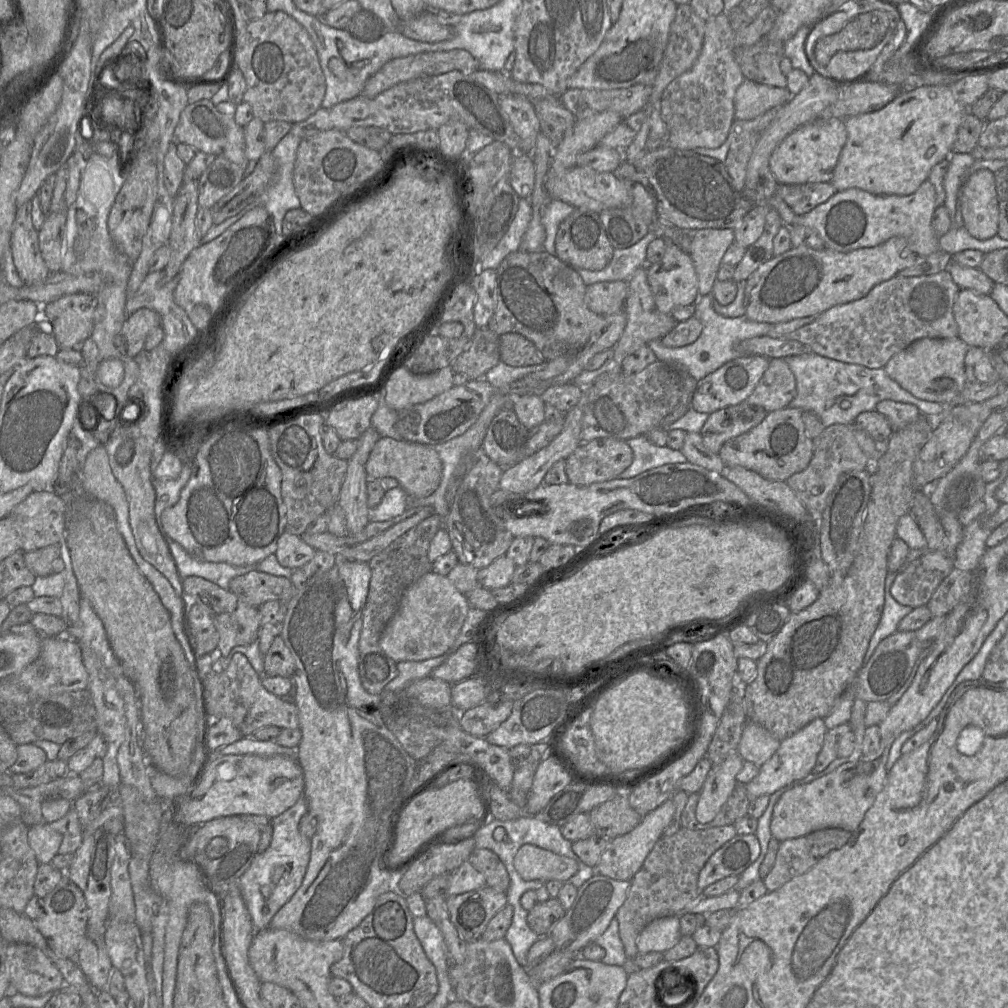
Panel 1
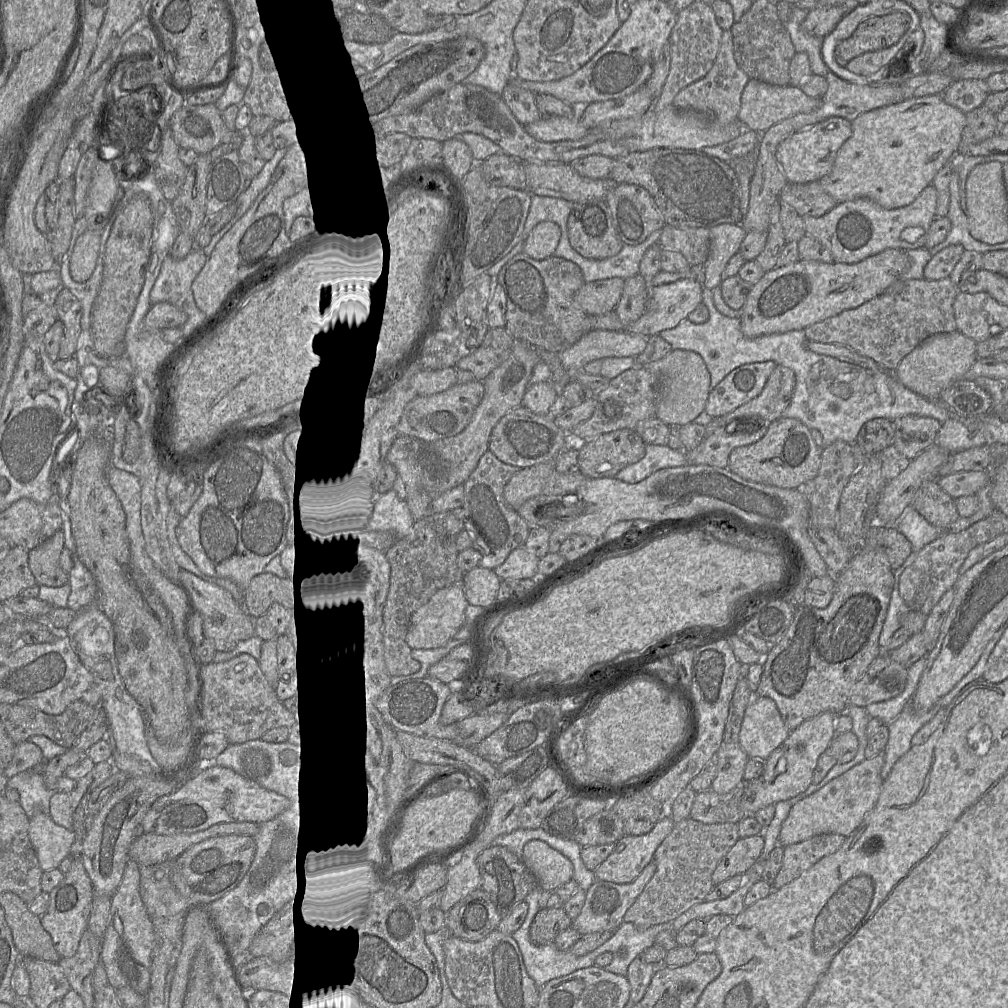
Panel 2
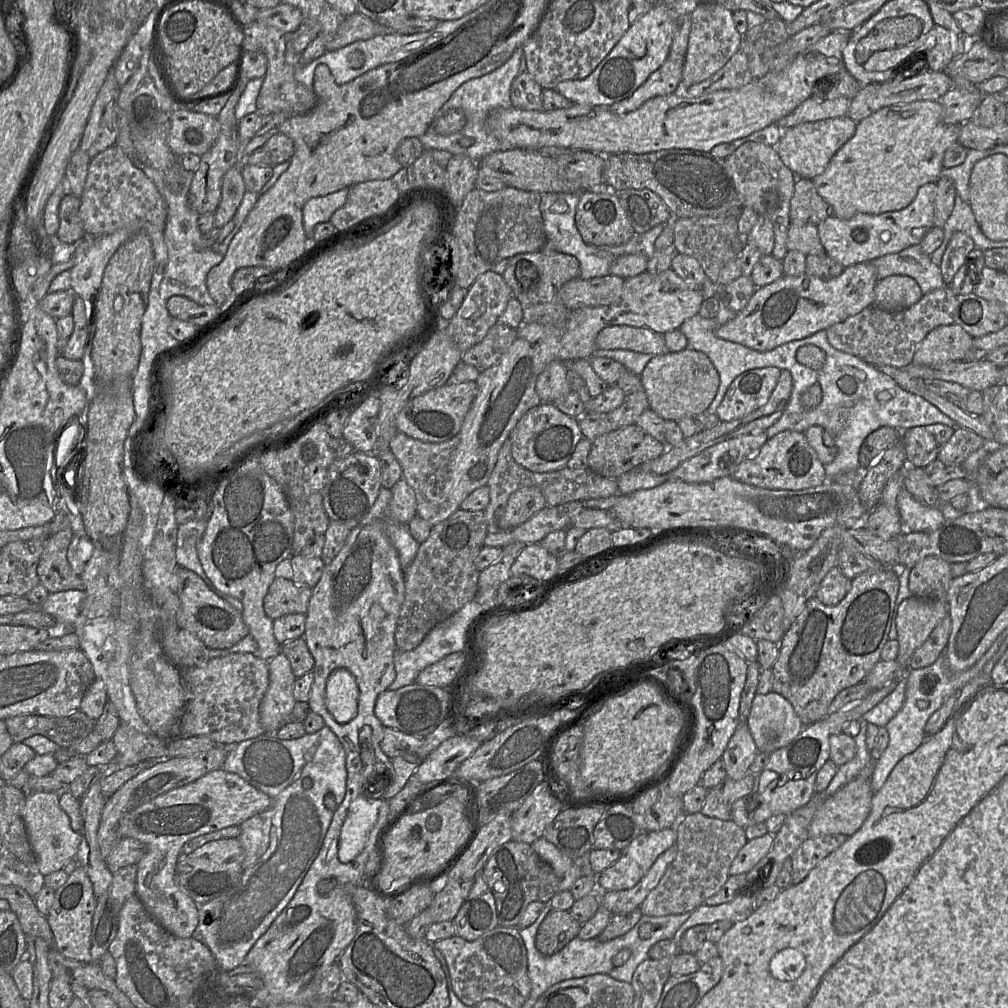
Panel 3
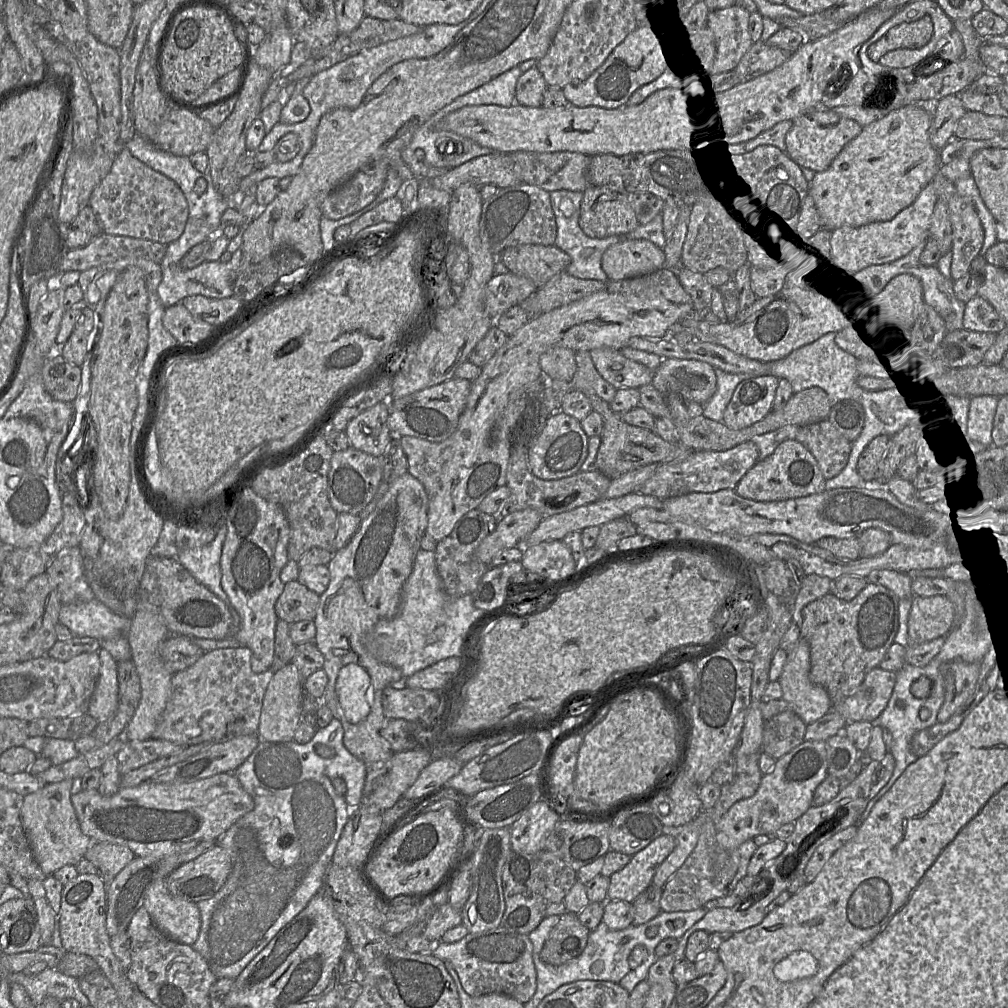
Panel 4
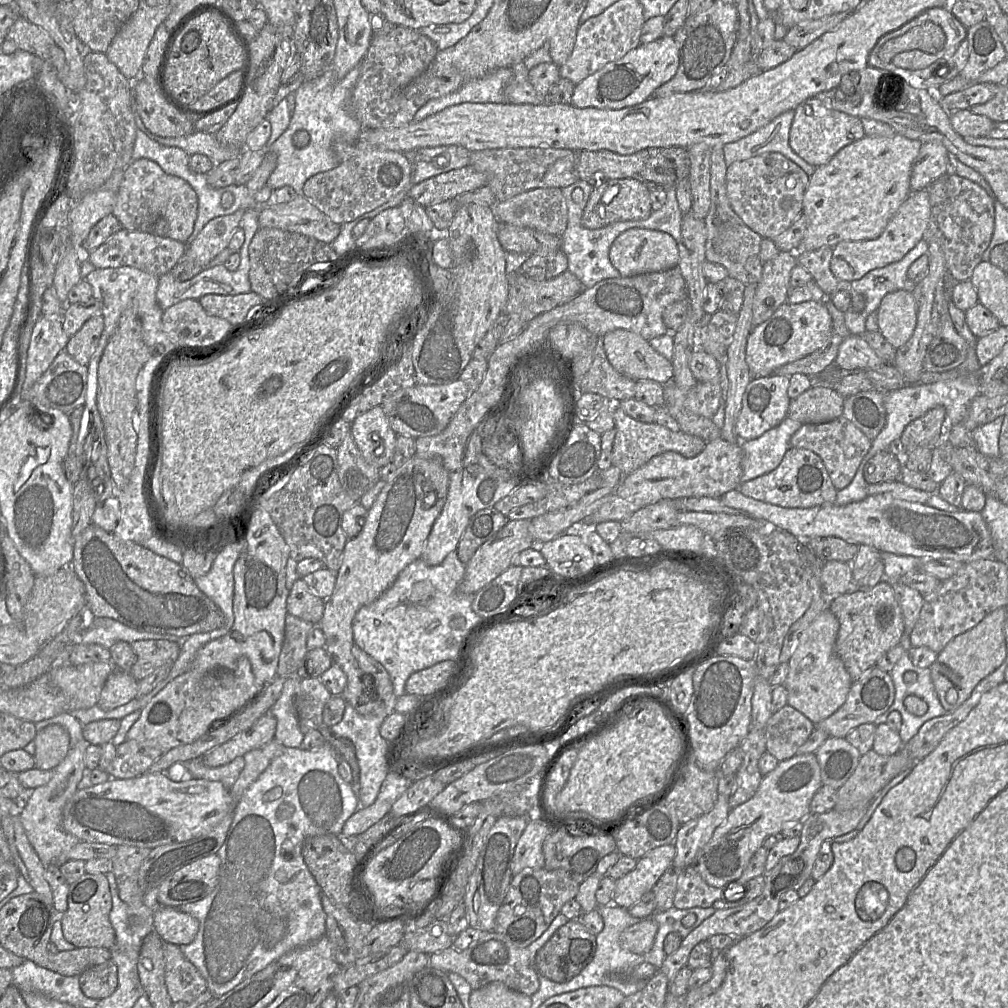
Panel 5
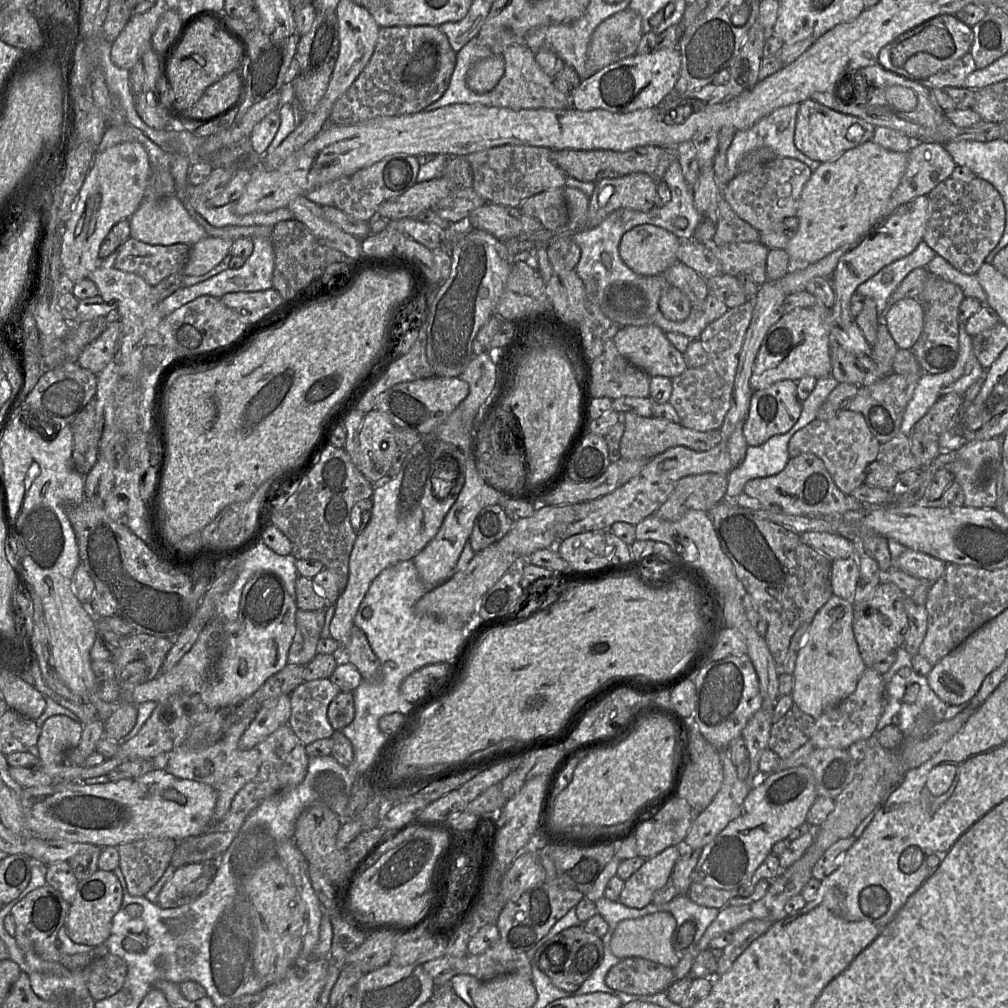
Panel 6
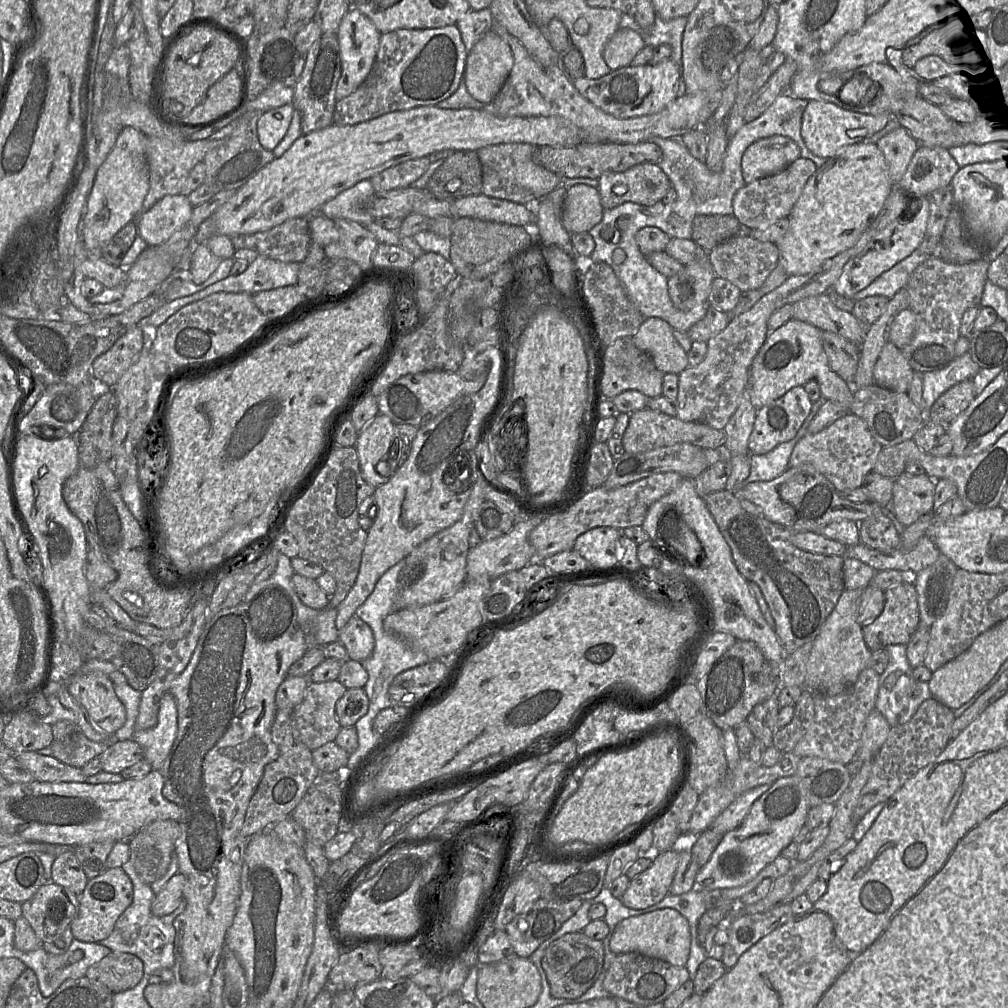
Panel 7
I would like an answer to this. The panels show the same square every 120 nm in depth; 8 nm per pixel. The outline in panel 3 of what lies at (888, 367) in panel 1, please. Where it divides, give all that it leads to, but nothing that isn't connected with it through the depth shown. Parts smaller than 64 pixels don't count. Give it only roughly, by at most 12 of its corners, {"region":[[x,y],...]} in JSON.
{"region":[[959,325],[930,331],[912,363],[962,361],[973,337]]}

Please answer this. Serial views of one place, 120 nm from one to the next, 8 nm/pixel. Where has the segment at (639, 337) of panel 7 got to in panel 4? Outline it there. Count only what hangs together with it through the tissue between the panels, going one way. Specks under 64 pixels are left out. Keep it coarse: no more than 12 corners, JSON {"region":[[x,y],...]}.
{"region":[[619,350],[590,355],[599,374],[616,389],[651,384],[653,370]]}

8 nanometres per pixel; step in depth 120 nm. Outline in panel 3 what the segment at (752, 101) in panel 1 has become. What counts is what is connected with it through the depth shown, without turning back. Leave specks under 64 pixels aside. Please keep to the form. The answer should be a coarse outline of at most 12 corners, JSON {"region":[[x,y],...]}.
{"region":[[811,96],[776,124],[806,122],[847,116],[851,99]]}

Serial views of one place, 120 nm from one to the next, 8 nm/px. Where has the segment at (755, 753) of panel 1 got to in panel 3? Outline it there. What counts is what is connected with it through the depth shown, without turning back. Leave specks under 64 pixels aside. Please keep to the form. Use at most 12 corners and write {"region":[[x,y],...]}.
{"region":[[774,691],[755,695],[747,724],[758,751],[790,744],[804,728]]}

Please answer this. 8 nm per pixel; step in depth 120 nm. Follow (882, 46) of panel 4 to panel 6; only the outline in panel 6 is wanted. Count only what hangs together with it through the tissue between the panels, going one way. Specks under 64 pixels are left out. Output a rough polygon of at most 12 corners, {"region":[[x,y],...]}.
{"region":[[931,25],[898,43],[891,61],[902,67],[918,52],[956,60],[960,44]]}

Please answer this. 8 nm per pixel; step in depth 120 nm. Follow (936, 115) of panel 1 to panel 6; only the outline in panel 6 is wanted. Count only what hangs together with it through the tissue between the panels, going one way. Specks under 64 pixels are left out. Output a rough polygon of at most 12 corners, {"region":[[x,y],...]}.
{"region":[[871,140],[803,187],[792,268],[883,222],[908,153]]}

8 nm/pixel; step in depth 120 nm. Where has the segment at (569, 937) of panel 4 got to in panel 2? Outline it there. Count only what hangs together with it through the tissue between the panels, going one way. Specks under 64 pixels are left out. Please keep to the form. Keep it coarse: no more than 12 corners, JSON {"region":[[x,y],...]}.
{"region":[[564,908],[540,909],[530,927],[536,945],[572,925]]}

